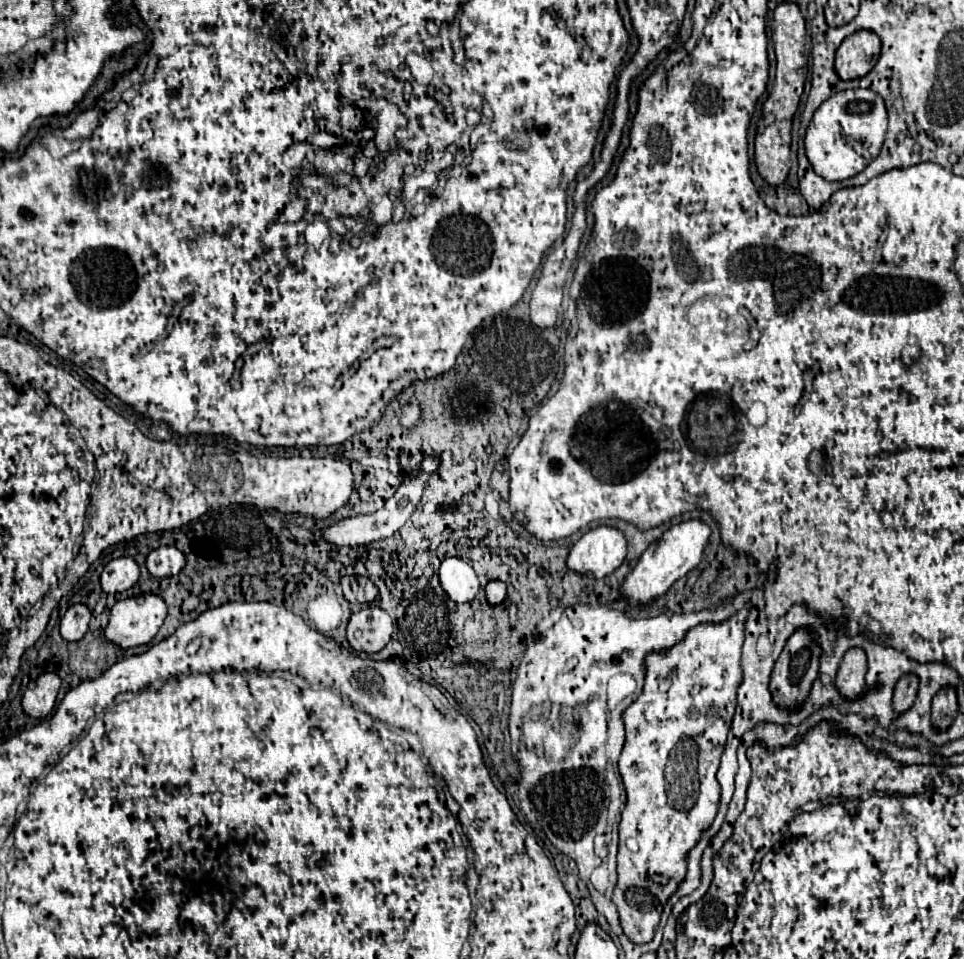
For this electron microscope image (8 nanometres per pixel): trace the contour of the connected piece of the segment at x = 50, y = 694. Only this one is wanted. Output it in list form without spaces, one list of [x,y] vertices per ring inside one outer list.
[[[53,672],[41,674],[37,678],[35,688],[25,690],[23,702],[21,702],[23,710],[33,718],[47,718],[55,708],[59,686],[61,686],[61,680],[57,674],[53,674]]]

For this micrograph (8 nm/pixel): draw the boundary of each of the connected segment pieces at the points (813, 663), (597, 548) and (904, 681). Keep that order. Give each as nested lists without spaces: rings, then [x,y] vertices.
[[[799,628],[799,632],[795,632],[787,640],[779,660],[775,662],[775,668],[771,674],[771,684],[769,684],[769,692],[773,696],[773,702],[779,708],[785,708],[789,712],[797,712],[803,706],[803,702],[807,700],[807,696],[811,692],[811,684],[817,678],[819,658],[821,658],[821,648],[815,644],[815,636],[809,634],[807,630]]]
[[[599,526],[571,546],[567,568],[589,578],[603,578],[621,566],[625,554],[625,536],[615,528]]]
[[[903,676],[897,686],[895,686],[895,694],[893,694],[893,708],[895,708],[895,714],[903,714],[907,712],[913,702],[915,702],[915,696],[917,696],[917,686],[919,686],[919,678],[917,676]]]

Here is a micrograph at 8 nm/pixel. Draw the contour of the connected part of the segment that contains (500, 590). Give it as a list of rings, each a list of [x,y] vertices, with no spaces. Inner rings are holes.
[[[491,580],[491,582],[485,586],[485,592],[487,592],[487,602],[489,602],[491,606],[501,604],[501,602],[507,598],[505,584],[499,582],[499,580]]]

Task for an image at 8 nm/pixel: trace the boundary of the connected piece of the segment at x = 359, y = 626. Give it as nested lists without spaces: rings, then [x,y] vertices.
[[[379,606],[363,608],[361,612],[355,612],[347,624],[347,640],[353,650],[375,654],[385,648],[385,644],[391,640],[393,622],[385,610]]]

